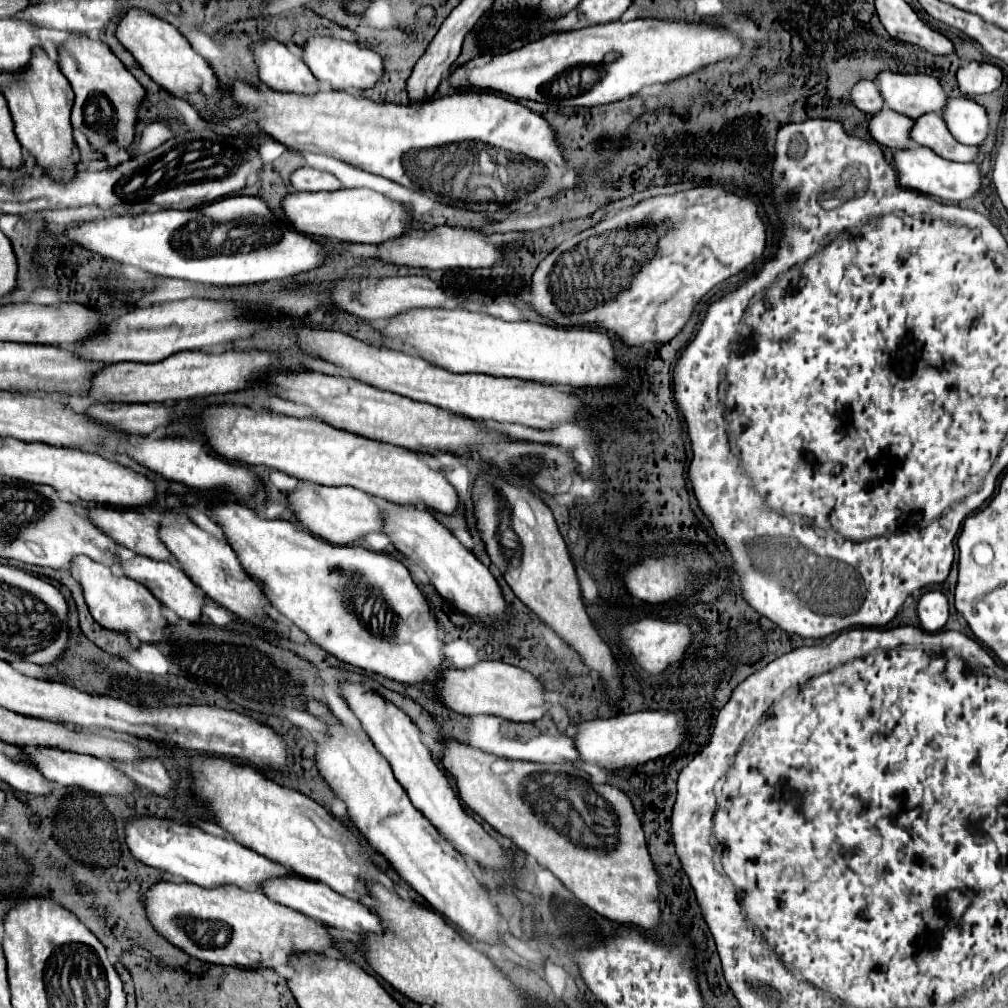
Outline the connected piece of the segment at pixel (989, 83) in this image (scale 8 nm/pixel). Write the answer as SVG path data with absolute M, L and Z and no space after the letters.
M971 61L965 67L959 67L957 71L959 91L967 97L985 95L985 93L995 91L1001 85L1001 79L1003 79L1001 69L991 63Z

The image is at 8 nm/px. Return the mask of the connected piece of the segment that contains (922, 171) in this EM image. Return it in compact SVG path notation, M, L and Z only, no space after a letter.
M911 145L907 149L895 149L893 159L895 159L895 169L899 173L901 187L915 189L925 195L933 195L933 197L947 199L947 201L963 201L963 199L973 197L981 187L981 175L975 163L947 161L929 147Z

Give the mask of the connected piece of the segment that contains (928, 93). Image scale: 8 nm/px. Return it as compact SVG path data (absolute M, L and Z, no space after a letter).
M881 71L875 77L875 83L881 91L885 105L911 119L917 119L929 111L941 113L947 103L943 87L931 75Z

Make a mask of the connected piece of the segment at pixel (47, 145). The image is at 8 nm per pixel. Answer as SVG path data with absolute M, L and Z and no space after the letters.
M37 49L33 53L33 59L29 63L29 69L23 71L23 81L21 83L11 83L7 87L7 91L3 93L15 123L15 135L21 143L23 149L27 149L33 157L35 163L51 177L51 179L73 179L73 175L77 175L77 159L75 159L75 151L77 151L77 143L73 139L73 129L71 129L71 109L73 109L73 91L69 81L65 79L65 75L61 73L59 65L55 61L51 61L47 57L47 53L43 49Z

